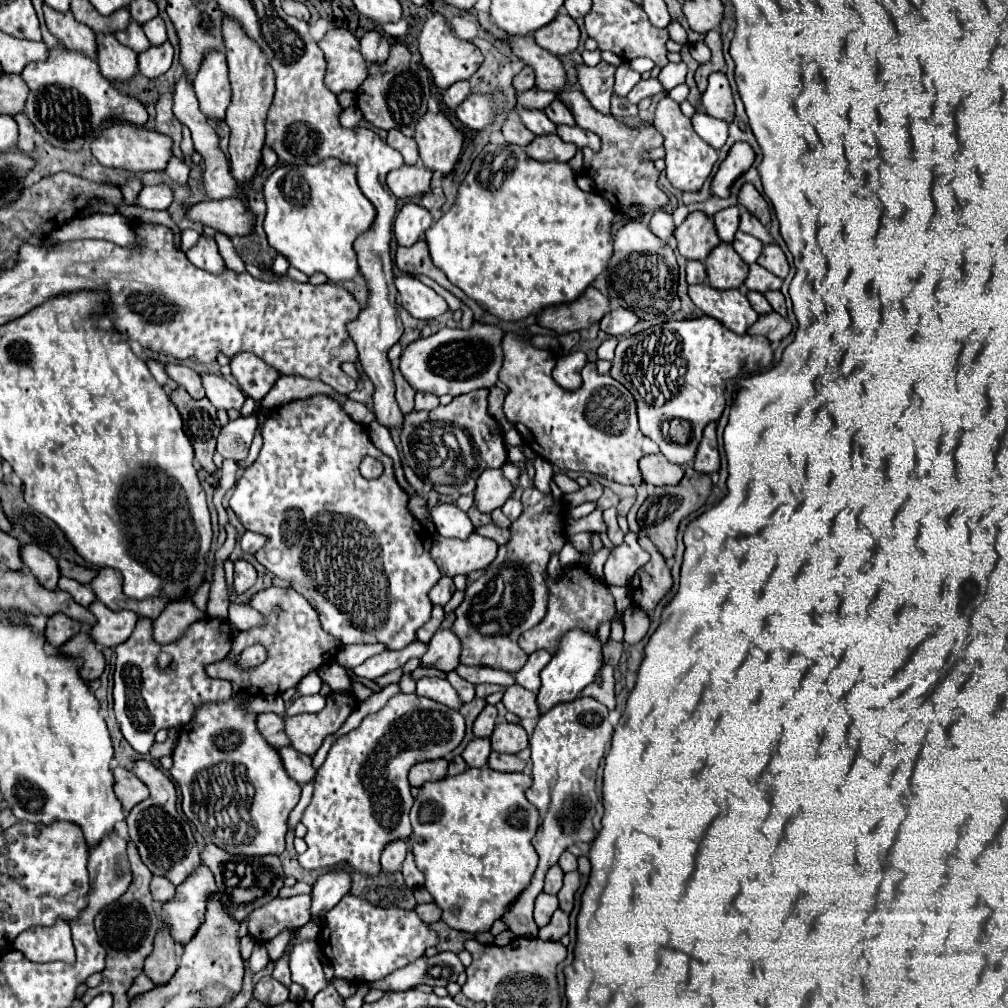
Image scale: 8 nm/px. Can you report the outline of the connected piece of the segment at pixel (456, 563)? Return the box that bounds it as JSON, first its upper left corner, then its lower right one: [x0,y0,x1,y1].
[432,532,498,576]

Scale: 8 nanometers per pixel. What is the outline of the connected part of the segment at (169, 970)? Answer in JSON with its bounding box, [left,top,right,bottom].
[144,928,182,986]

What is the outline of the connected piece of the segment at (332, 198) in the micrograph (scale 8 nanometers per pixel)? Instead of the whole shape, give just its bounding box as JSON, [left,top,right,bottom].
[264,158,376,282]

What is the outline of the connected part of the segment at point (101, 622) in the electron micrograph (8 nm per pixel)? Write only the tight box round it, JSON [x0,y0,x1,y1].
[90,600,138,648]

